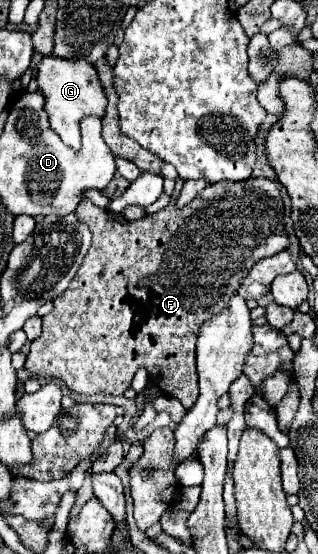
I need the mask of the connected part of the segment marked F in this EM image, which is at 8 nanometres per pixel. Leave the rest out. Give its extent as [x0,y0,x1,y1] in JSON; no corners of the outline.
[26,178,290,408]

